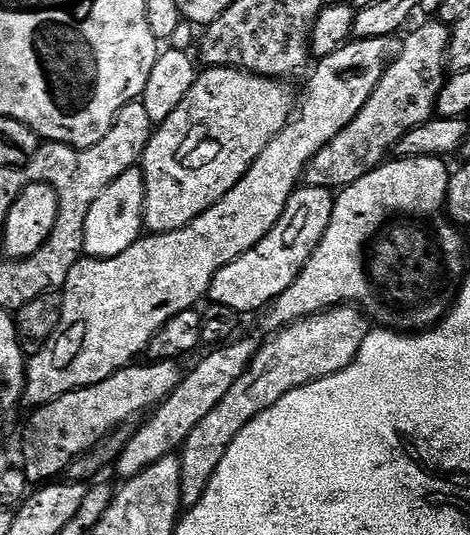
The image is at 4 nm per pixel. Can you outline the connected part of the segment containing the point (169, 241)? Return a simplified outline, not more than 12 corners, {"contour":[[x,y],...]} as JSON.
{"contour":[[385,38],[317,59],[286,127],[176,232],[79,258],[26,363],[37,408],[131,365],[276,228]]}

